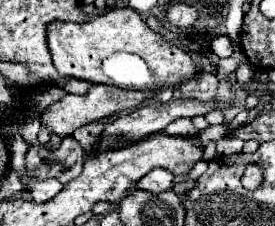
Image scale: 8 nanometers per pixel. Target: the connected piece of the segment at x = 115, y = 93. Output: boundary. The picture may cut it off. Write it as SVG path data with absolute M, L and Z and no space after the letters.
M94 84L92 90L86 96L68 94L60 102L50 104L40 118L42 118L42 124L46 124L50 128L52 134L64 138L64 136L70 136L78 126L84 126L84 124L100 120L100 118L108 118L108 116L112 116L120 110L132 110L132 108L140 106L146 98L152 98L150 90L148 92L132 92L132 90L120 90L120 88L114 88L114 86Z

